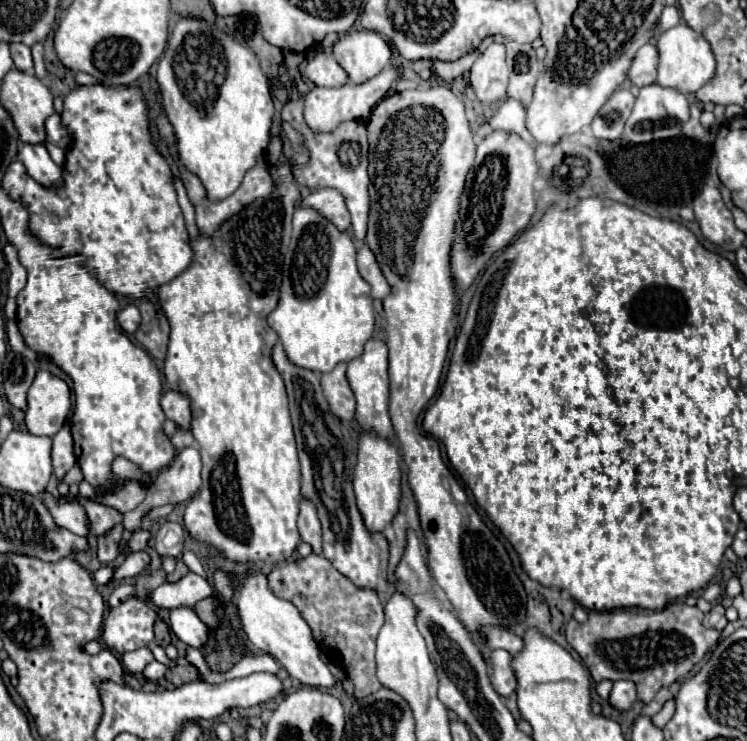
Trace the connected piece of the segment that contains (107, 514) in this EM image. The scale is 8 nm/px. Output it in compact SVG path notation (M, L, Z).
M78 497L78 502L84 507L89 519L89 533L95 537L101 536L122 522L122 515L114 508L94 500Z

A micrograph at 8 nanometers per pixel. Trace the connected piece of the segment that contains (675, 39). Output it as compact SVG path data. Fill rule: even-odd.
M680 22L678 26L660 34L656 46L660 52L656 84L664 86L664 88L676 88L678 92L684 92L684 94L694 94L714 76L716 60L710 50L710 44L698 32L694 32L688 24Z

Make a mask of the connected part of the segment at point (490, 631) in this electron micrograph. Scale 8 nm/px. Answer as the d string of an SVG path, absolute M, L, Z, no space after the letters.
M484 626L480 628L480 636L484 638L486 650L502 648L502 650L508 650L510 654L518 654L522 650L522 640L508 630L502 630L496 626Z

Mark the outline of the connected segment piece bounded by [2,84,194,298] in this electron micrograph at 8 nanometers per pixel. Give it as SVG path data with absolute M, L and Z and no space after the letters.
M80 86L64 98L62 124L70 130L74 144L66 152L64 184L58 192L32 180L18 160L8 166L2 182L8 194L26 208L28 230L40 244L58 248L62 256L84 256L84 266L104 288L132 298L144 298L146 288L170 282L194 260L184 216L172 186L172 170L152 146L146 112L148 108L138 88Z

